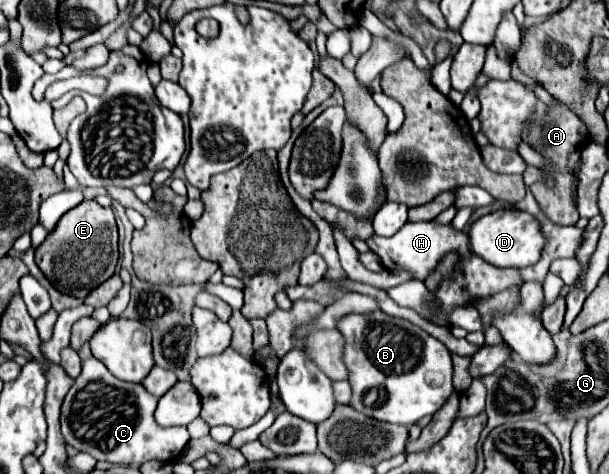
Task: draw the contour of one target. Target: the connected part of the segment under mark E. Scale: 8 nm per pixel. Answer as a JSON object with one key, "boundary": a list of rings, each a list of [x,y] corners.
{"boundary":[[[83,200],[75,210],[67,212],[53,234],[35,250],[35,262],[47,280],[61,292],[73,298],[85,298],[95,286],[105,282],[117,266],[117,224],[111,208],[99,206],[95,200]]]}

